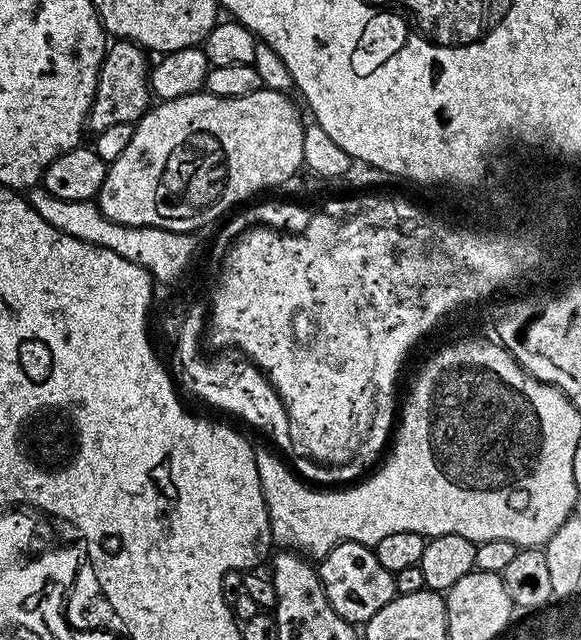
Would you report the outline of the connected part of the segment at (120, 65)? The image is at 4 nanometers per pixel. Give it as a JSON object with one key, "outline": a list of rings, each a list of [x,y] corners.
{"outline":[[[116,39],[107,46],[104,62],[100,64],[96,97],[92,101],[92,110],[88,112],[87,128],[93,134],[106,131],[106,127],[114,127],[114,123],[132,125],[148,112],[154,101],[148,57],[149,54],[132,41]]]}

